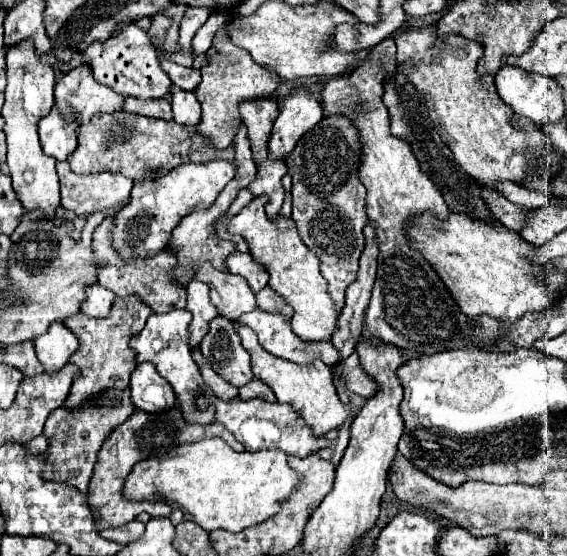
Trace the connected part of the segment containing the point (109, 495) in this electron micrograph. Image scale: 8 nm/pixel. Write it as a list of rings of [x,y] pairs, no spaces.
[[[174,405],[172,409],[160,411],[160,413],[144,413],[144,411],[136,411],[132,417],[126,419],[124,425],[120,425],[116,431],[112,431],[112,435],[104,441],[100,453],[98,453],[98,463],[94,467],[94,475],[90,479],[90,489],[88,489],[88,505],[94,505],[100,511],[102,523],[100,529],[106,527],[120,527],[128,521],[132,521],[138,513],[146,511],[152,517],[168,517],[170,515],[170,507],[164,501],[128,501],[124,497],[124,481],[130,475],[132,467],[148,457],[158,457],[160,453],[168,453],[172,449],[176,449],[178,445],[184,443],[194,443],[200,439],[208,439],[208,437],[222,437],[234,451],[244,451],[242,443],[236,441],[236,437],[218,423],[206,423],[206,425],[198,425],[198,423],[188,423],[182,415],[182,407]]]

